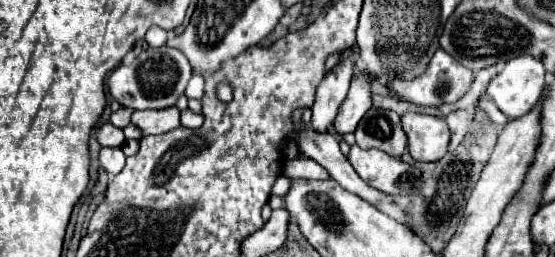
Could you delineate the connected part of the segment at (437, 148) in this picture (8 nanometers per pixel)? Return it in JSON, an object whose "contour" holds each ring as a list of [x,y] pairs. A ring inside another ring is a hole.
{"contour":[[[407,112],[401,116],[401,122],[409,138],[409,154],[415,160],[437,162],[447,154],[451,132],[445,118]]]}

